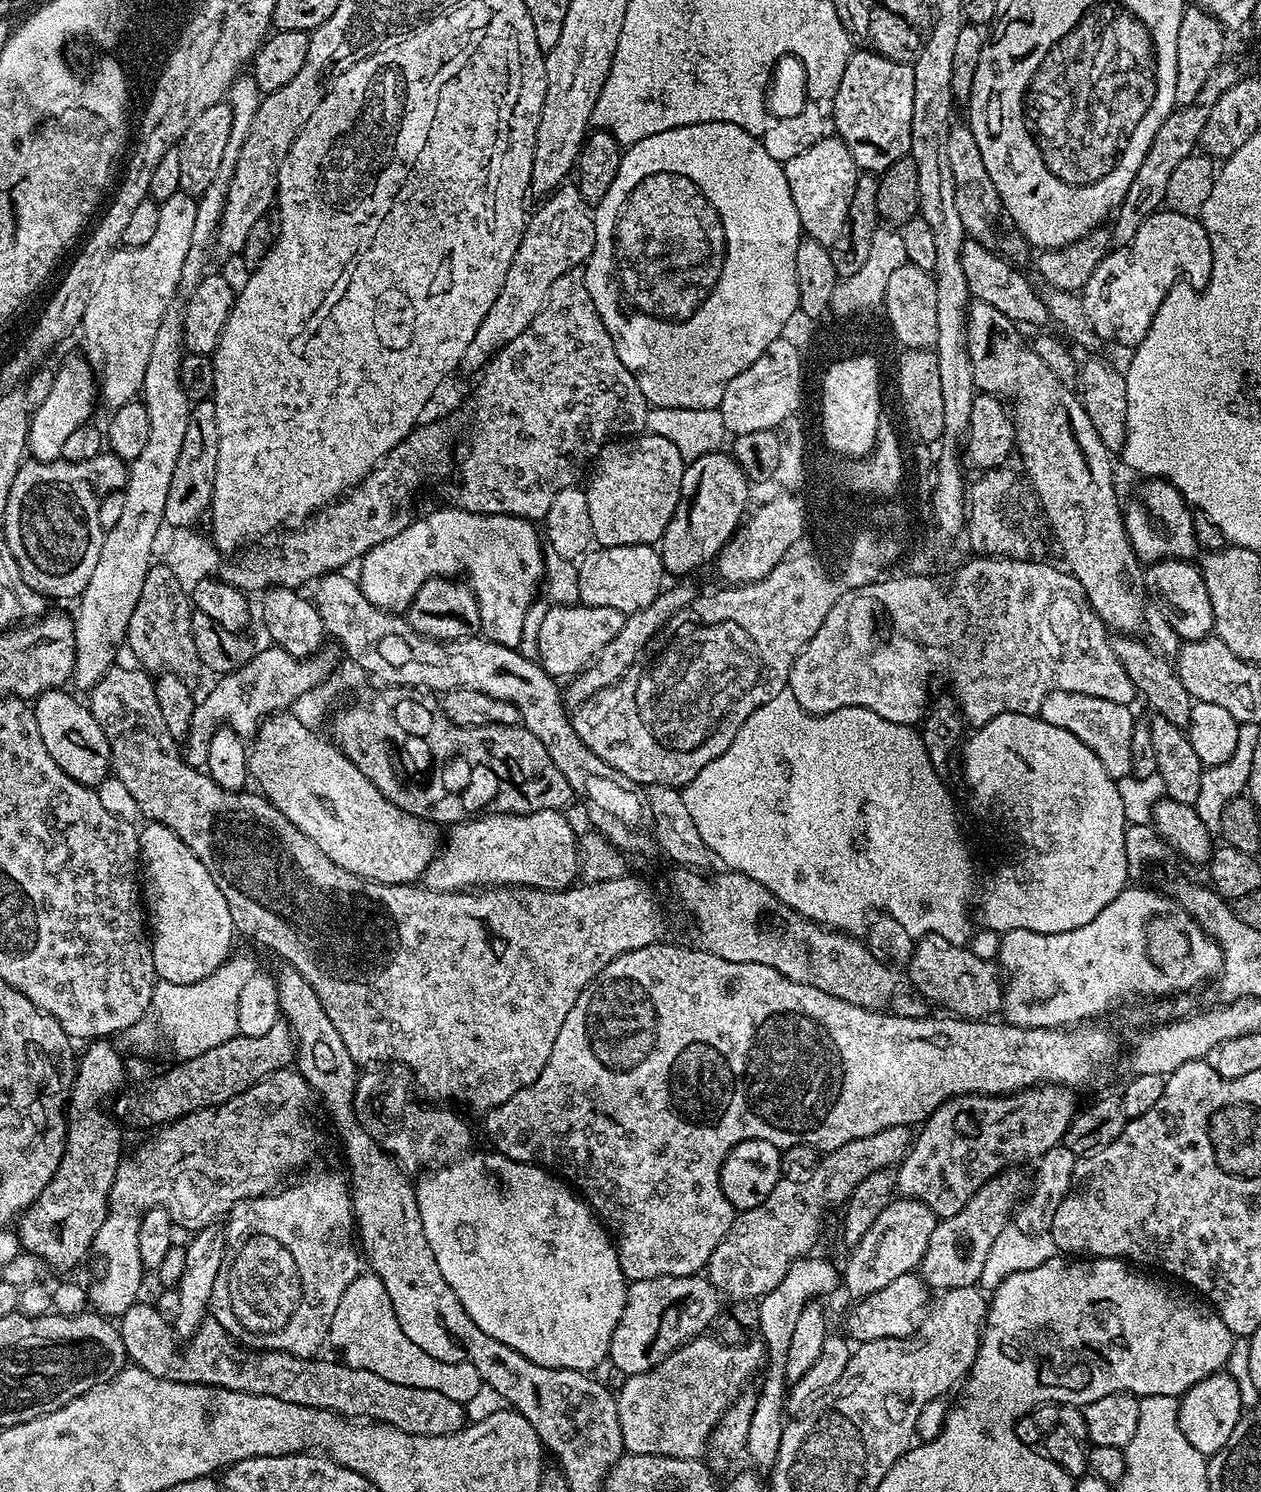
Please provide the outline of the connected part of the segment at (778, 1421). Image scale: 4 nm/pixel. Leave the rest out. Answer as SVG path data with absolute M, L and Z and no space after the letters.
M807 1256L791 1264L782 1282L759 1299L759 1337L764 1341L765 1363L761 1373L760 1388L757 1389L754 1414L750 1418L750 1429L747 1435L747 1457L752 1458L764 1470L771 1469L777 1460L778 1446L781 1445L782 1430L786 1423L786 1405L788 1381L786 1380L786 1356L790 1350L791 1335L795 1323L805 1307L820 1296L832 1293L840 1286L840 1272L822 1258Z

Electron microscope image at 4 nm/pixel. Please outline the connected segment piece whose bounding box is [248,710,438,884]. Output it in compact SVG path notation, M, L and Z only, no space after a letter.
M292 710L275 712L260 723L248 754L248 775L257 784L259 795L266 797L287 820L294 822L294 826L298 826L298 830L302 830L302 834L306 834L306 838L342 870L379 884L416 884L437 855L437 825L394 806L394 802L386 799L382 790L378 790L378 786L374 786L374 782L370 782L370 778L366 778L335 743L324 741L311 731L315 732L300 722Z

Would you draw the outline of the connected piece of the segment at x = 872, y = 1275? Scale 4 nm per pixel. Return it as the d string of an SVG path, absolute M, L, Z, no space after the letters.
M893 1198L886 1210L874 1218L870 1230L862 1234L859 1242L851 1245L852 1257L842 1268L843 1291L848 1291L852 1298L863 1298L882 1290L882 1286L890 1286L890 1282L902 1278L902 1274L915 1273L926 1254L936 1223L937 1216L920 1200Z

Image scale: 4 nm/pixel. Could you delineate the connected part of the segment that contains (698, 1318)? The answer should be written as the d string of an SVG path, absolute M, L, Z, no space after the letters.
M659 1275L629 1283L622 1318L611 1334L609 1363L625 1377L650 1371L673 1350L703 1335L722 1310L722 1297L707 1277Z

